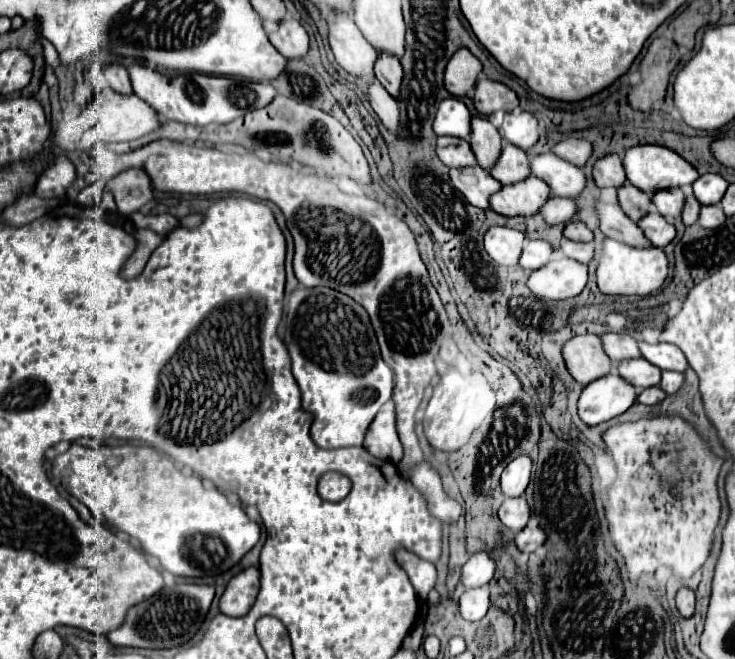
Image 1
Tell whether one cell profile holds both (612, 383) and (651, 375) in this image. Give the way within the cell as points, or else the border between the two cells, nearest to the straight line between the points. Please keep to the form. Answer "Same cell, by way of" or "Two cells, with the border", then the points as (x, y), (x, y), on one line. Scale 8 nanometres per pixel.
Two cells, with the border (615, 370), (624, 379), (626, 379), (628, 383), (634, 385), (634, 387), (639, 392)

